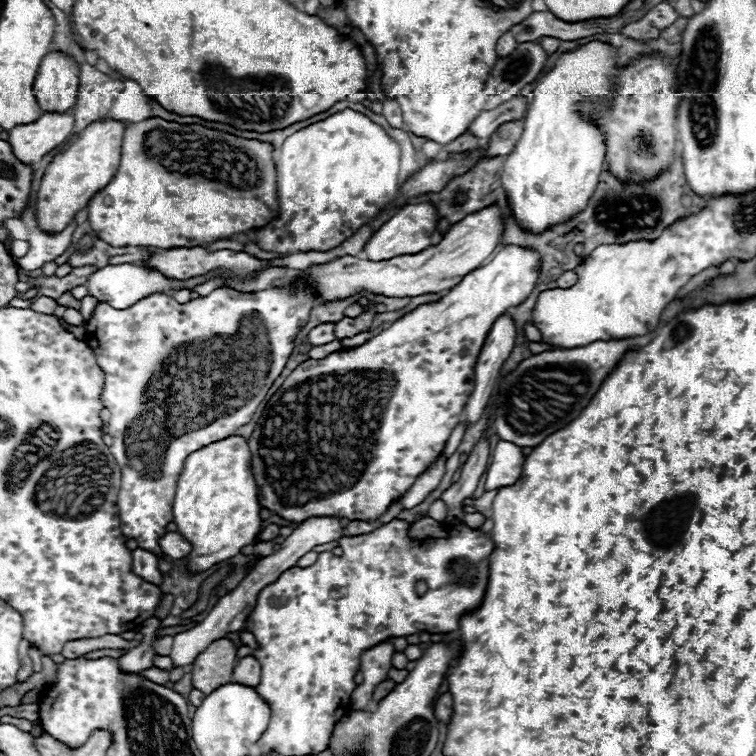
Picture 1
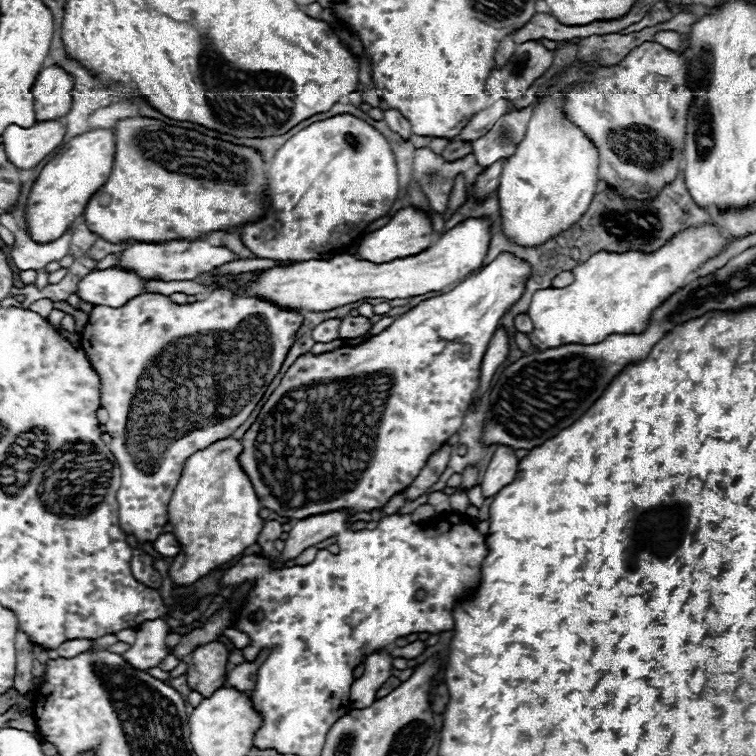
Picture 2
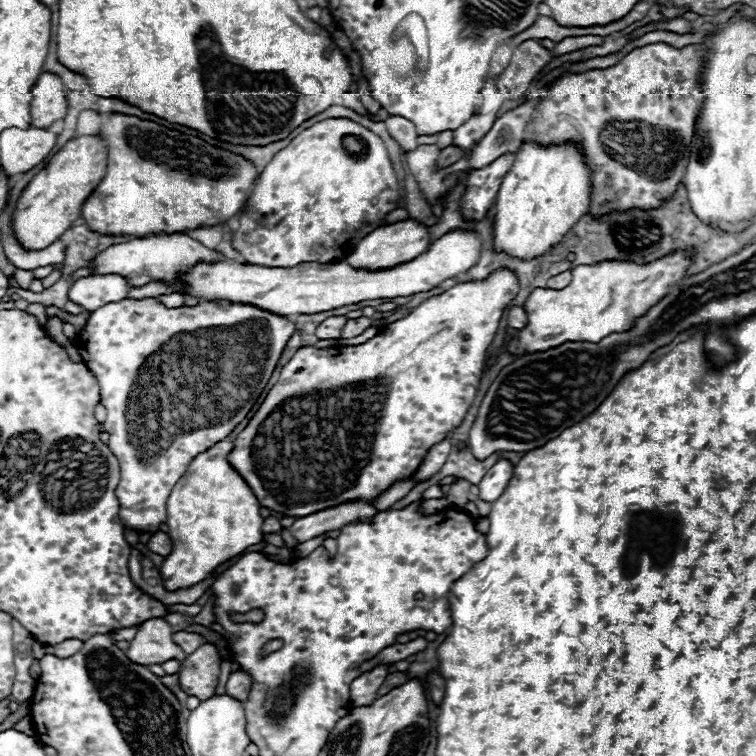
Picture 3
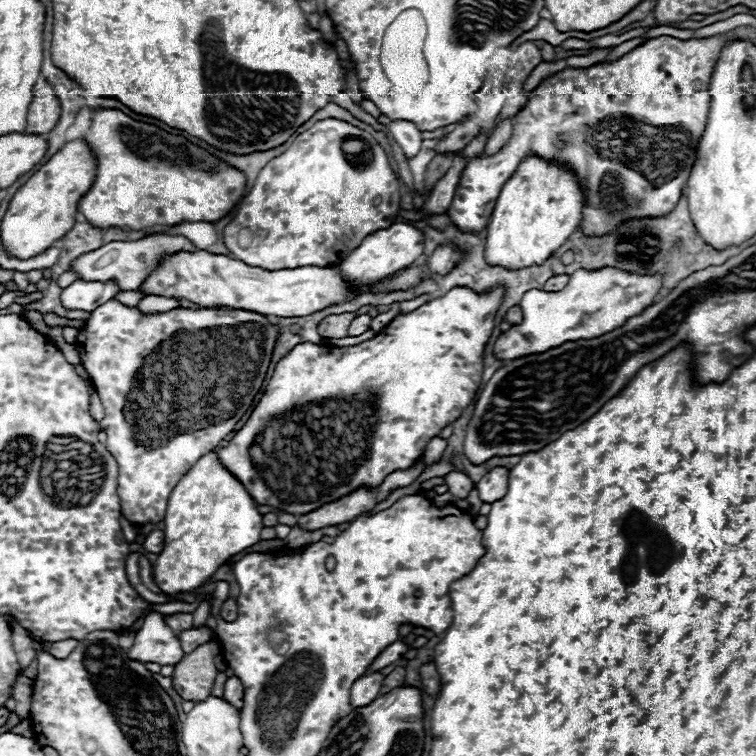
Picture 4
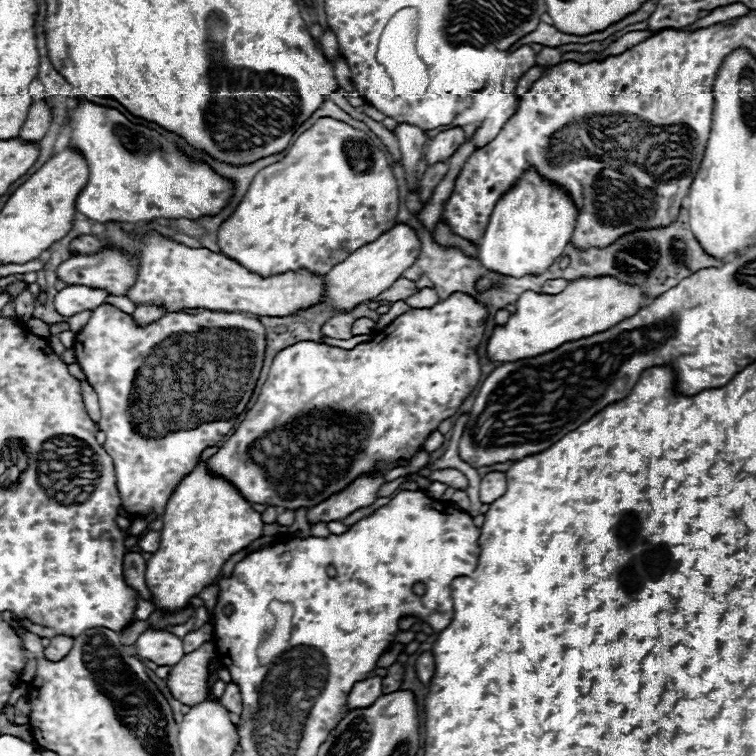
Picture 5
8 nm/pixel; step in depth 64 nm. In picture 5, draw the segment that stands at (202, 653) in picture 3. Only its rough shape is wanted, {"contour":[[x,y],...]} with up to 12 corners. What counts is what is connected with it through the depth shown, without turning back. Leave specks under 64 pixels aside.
{"contour":[[206,642],[170,668],[166,686],[184,706],[208,696],[208,662]]}

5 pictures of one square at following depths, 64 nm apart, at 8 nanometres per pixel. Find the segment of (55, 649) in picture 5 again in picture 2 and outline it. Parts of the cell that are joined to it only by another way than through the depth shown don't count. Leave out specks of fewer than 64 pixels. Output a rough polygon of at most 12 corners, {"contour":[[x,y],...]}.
{"contour":[[68,640],[58,646],[60,658],[74,658],[94,640]]}

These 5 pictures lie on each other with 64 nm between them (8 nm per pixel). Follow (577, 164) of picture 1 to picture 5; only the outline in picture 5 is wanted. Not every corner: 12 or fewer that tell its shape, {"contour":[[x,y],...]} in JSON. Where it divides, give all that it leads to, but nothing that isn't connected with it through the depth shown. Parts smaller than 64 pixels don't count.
{"contour":[[534,170],[496,204],[486,270],[544,274],[576,226],[574,202]]}

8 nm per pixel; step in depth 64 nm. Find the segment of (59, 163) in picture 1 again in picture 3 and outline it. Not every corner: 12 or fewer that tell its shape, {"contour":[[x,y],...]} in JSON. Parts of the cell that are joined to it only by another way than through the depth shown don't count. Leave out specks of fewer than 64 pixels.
{"contour":[[80,136],[22,190],[12,230],[44,250],[106,172],[106,144]]}

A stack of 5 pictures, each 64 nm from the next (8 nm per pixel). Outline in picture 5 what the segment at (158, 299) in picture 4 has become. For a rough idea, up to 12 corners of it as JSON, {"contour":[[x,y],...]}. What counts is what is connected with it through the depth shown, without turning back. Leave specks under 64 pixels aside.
{"contour":[[138,306],[132,314],[136,326],[156,322],[164,312],[156,306]]}

